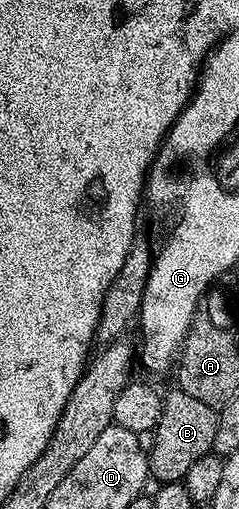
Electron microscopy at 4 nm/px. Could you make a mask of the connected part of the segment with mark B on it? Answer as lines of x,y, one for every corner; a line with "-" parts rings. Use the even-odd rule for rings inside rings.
181,389
166,391
162,401
160,421
152,432
154,444
148,447
150,475
158,478
159,484
176,483
185,480
188,468
200,457
211,454
214,450
218,411
204,405
204,401
196,401
196,397
188,397

